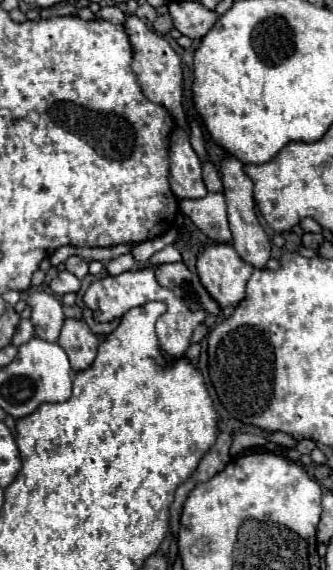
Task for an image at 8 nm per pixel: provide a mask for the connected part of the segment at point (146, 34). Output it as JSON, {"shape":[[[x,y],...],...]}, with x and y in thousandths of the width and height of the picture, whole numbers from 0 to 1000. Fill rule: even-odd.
{"shape":[[[384,28],[378,39],[372,39],[372,49],[378,49],[378,60],[390,63],[390,74],[396,74],[396,84],[402,84],[396,123],[414,133],[426,161],[456,179],[498,186],[498,193],[523,204],[529,218],[541,225],[565,228],[559,200],[553,200],[553,189],[547,189],[547,109],[541,109],[535,95],[517,88],[505,70],[492,70],[456,49],[444,49],[438,39],[420,35],[414,28]]]}

